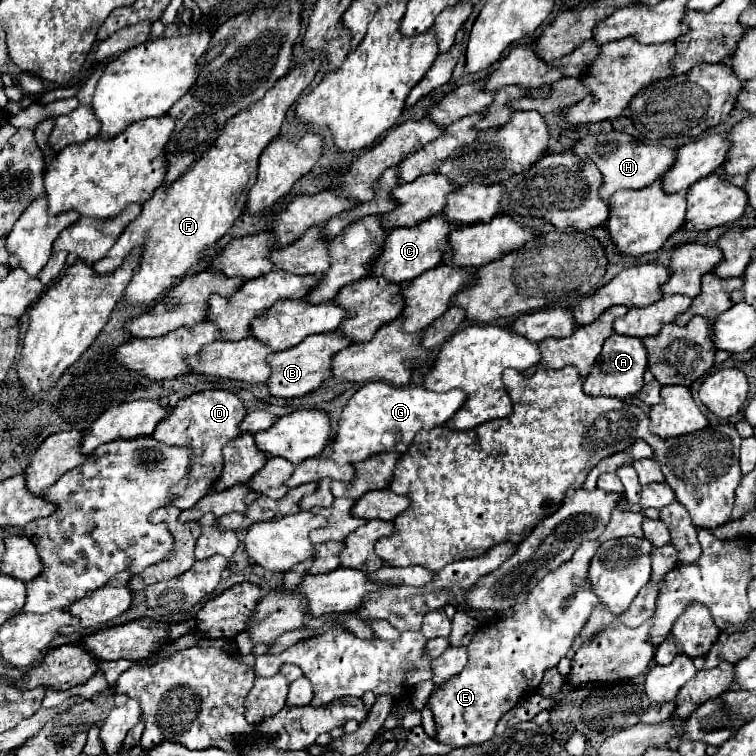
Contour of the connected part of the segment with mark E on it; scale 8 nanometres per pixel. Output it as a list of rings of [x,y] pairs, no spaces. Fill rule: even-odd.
[[[584,541],[570,561],[538,581],[536,589],[532,589],[526,601],[514,607],[512,615],[498,617],[476,631],[476,637],[468,645],[468,665],[460,675],[440,685],[428,699],[436,723],[434,741],[452,749],[490,741],[500,717],[526,693],[536,691],[544,671],[556,667],[566,657],[574,637],[582,631],[594,607],[600,605],[588,581],[588,565],[598,547],[598,541]]]

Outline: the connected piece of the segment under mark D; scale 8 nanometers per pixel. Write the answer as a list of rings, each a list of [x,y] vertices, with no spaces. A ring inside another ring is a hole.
[[[212,389],[212,391],[202,391],[202,393],[194,393],[182,401],[178,401],[178,405],[170,411],[170,415],[160,421],[160,425],[154,431],[154,437],[166,445],[182,445],[182,447],[194,447],[200,449],[202,455],[196,457],[192,461],[192,469],[190,473],[172,487],[172,495],[176,495],[176,501],[172,501],[172,505],[180,507],[180,509],[190,509],[200,497],[204,497],[204,493],[208,493],[212,489],[212,485],[216,483],[216,479],[222,473],[222,465],[224,465],[224,457],[222,457],[222,449],[224,445],[228,445],[230,441],[234,441],[240,435],[240,421],[246,415],[246,407],[242,403],[242,399],[234,393],[234,391],[222,391],[222,389]]]

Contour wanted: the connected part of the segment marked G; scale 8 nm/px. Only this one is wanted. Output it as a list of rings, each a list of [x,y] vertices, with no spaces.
[[[384,381],[366,383],[348,399],[342,411],[338,433],[332,445],[332,459],[344,465],[344,463],[364,461],[382,451],[404,453],[410,449],[414,435],[418,431],[444,425],[464,405],[464,401],[466,401],[466,395],[460,389],[436,393],[422,385],[396,387]]]

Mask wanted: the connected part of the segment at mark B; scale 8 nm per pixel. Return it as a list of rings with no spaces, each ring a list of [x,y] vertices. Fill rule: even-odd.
[[[332,331],[332,333],[318,333],[318,335],[310,335],[306,337],[302,343],[298,343],[296,347],[272,353],[268,357],[268,363],[272,367],[272,377],[270,377],[270,393],[274,397],[302,397],[314,389],[318,389],[322,383],[332,379],[332,357],[344,349],[352,345],[352,341],[348,337],[344,337],[340,331]]]

